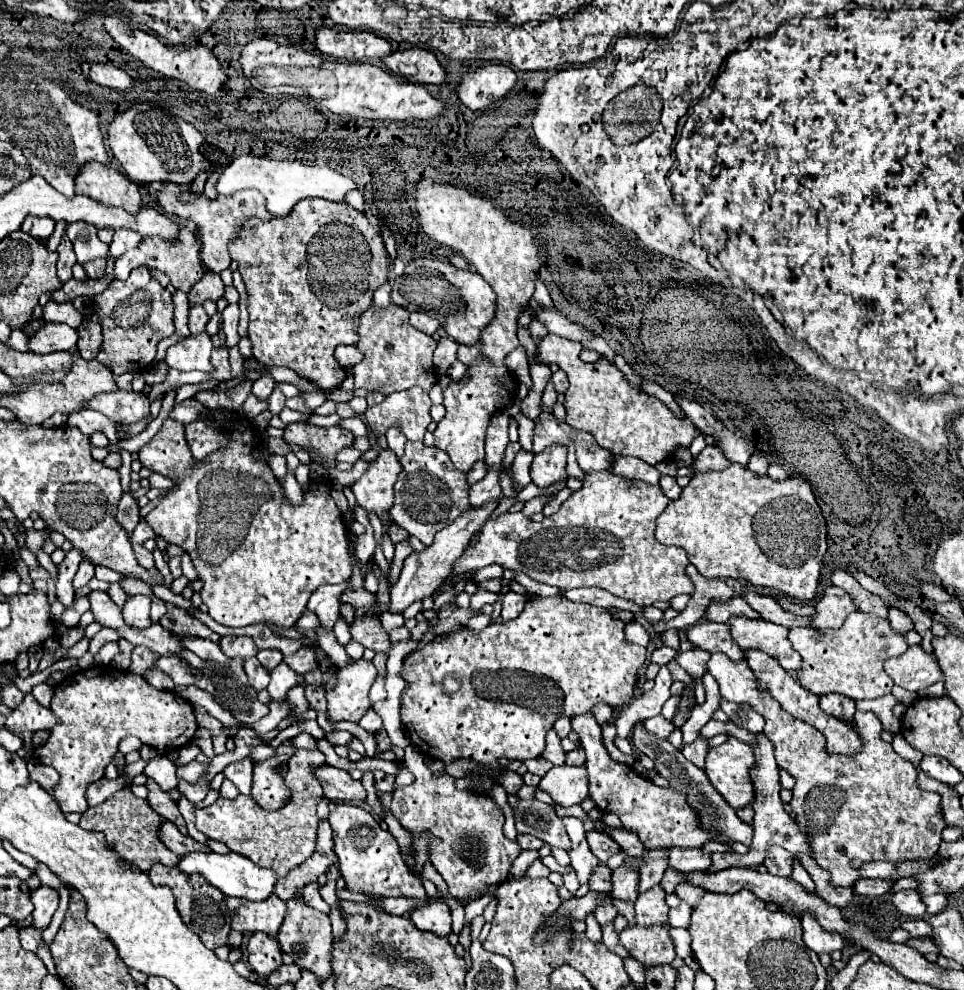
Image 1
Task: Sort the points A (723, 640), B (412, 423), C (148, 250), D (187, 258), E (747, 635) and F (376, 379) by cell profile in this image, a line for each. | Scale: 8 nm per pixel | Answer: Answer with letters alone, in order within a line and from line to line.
A
B
C D
E
F

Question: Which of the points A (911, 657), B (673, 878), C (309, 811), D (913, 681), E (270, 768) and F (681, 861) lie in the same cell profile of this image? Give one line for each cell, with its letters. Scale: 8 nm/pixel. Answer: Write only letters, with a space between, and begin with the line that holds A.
A D
B
C
E
F

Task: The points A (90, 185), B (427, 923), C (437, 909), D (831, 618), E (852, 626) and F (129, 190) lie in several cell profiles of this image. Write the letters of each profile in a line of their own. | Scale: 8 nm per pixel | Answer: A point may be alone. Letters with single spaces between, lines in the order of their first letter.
A F
B C
D
E

